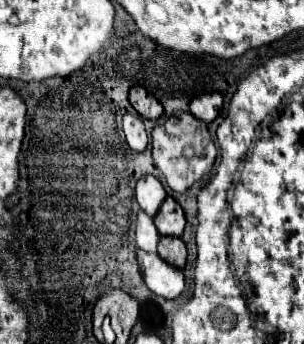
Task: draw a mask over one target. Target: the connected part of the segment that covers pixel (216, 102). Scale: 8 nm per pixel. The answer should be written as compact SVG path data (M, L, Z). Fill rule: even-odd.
M205 93L201 97L191 99L191 103L189 103L189 111L205 123L211 123L219 115L221 107L223 107L221 93Z

